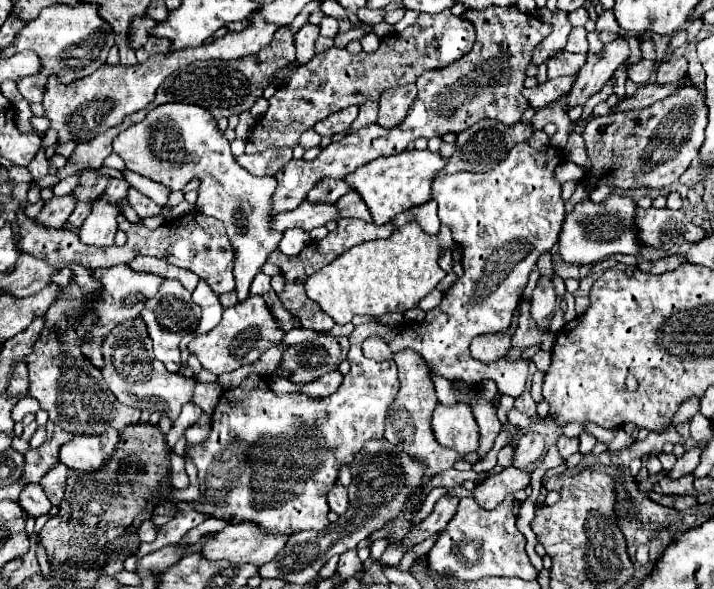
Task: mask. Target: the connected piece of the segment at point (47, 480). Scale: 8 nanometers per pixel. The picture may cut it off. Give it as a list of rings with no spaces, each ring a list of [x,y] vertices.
[[[59,462],[53,470],[49,470],[49,472],[41,478],[41,486],[43,486],[47,498],[51,500],[51,504],[55,504],[55,506],[59,506],[61,500],[63,500],[63,496],[65,496],[67,472],[69,472],[69,468]]]

